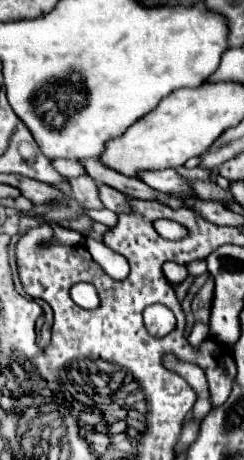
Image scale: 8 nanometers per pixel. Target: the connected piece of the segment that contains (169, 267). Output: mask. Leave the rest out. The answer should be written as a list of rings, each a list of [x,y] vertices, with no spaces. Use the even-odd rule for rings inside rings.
[[[165,262],[162,271],[165,278],[172,284],[179,284],[188,276],[186,267],[177,264],[177,262]]]

